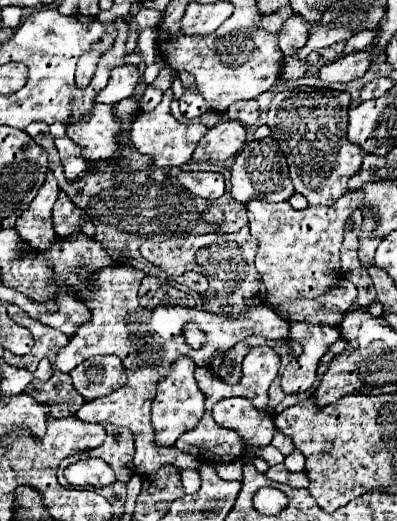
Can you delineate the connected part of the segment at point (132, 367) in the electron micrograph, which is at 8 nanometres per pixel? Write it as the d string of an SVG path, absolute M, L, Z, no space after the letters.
M106 266L92 272L88 276L92 290L76 292L92 316L88 322L78 326L76 334L56 354L56 368L60 372L70 372L74 366L96 354L116 354L124 362L128 382L116 392L85 402L76 416L84 422L110 422L130 428L136 442L134 464L140 476L160 468L160 464L174 464L180 470L200 468L200 462L194 456L180 452L176 446L156 448L152 444L150 402L152 396L156 396L156 376L164 376L164 372L168 372L168 364L176 360L176 356L192 356L196 366L208 366L212 352L226 352L246 336L256 334L270 340L288 338L288 322L280 320L280 316L276 316L276 312L266 304L250 308L244 316L216 316L181 306L158 306L153 312L140 308L138 288L144 276L146 274L134 266Z

